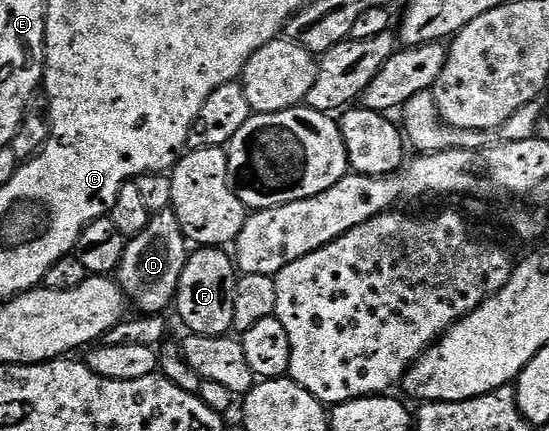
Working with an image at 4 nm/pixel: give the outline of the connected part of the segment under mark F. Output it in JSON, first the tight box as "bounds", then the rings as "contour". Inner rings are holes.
{"bounds":[173,248,237,338],"contour":[[[195,248],[187,255],[187,263],[181,272],[181,280],[177,284],[177,292],[173,310],[179,313],[179,318],[188,326],[191,334],[200,334],[210,338],[221,338],[232,333],[235,320],[233,312],[237,267],[232,255],[223,248]]]}

